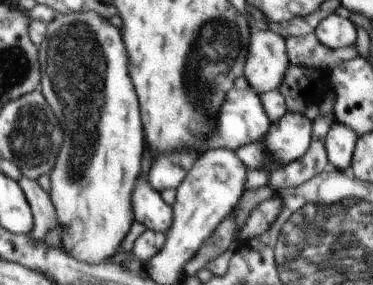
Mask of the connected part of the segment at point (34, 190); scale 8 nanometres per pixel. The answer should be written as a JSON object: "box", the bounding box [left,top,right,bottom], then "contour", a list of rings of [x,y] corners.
{"box":[18,177,56,241],"contour":[[[20,177],[18,183],[26,192],[26,197],[30,201],[32,212],[35,215],[35,226],[32,227],[29,235],[34,235],[35,239],[43,241],[44,235],[54,229],[56,223],[56,209],[50,201],[48,193],[39,185],[36,179],[30,177]]]}

